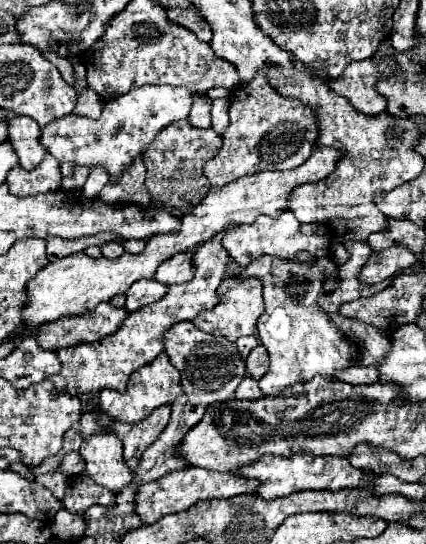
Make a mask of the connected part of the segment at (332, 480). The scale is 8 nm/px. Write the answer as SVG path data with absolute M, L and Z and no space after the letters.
M263 455L255 463L241 467L239 475L247 479L257 479L261 485L255 489L255 495L263 499L287 497L291 493L305 491L305 489L339 491L343 487L357 487L369 479L365 471L351 467L351 463L345 457L337 457L337 455L289 455L289 457Z

